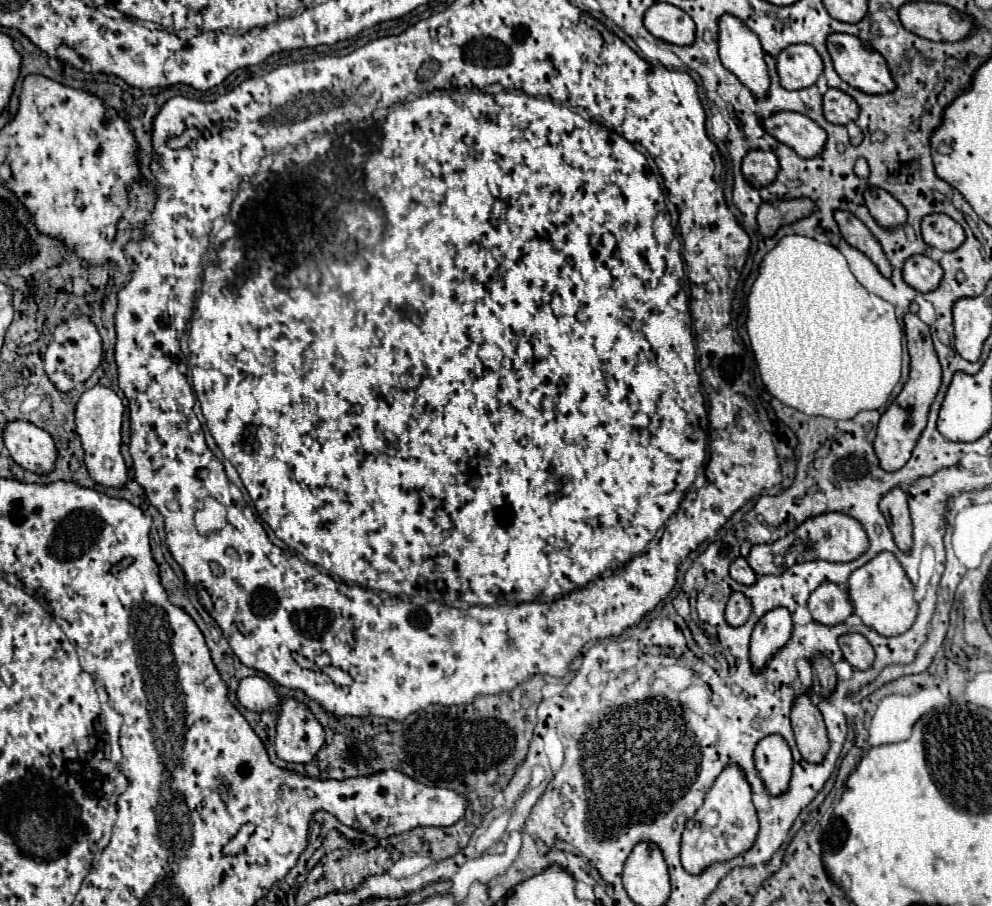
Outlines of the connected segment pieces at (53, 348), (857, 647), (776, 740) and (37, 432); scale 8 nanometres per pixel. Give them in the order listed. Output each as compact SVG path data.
M73 315L71 319L59 323L51 343L47 345L45 373L59 391L71 391L77 383L83 383L91 377L91 373L99 367L101 359L103 359L103 343L97 327L91 323L91 319L87 319L87 315Z
M857 633L843 635L839 639L839 647L843 651L843 659L847 663L851 663L853 669L865 671L865 669L871 667L873 659L875 659L875 651L863 635L857 635Z
M769 735L757 743L755 769L769 795L783 795L789 791L791 765L791 749L781 735Z
M13 421L5 427L3 439L15 463L23 469L37 475L47 475L55 469L57 449L47 431L27 421Z

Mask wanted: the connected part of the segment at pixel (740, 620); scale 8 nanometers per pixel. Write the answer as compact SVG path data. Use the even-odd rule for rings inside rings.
M733 593L727 601L727 609L725 609L725 621L731 627L741 627L751 615L751 603L743 593Z

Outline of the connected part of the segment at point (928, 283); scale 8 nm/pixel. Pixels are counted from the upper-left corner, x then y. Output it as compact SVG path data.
M913 255L903 265L903 279L919 293L935 291L943 279L943 269L927 255Z

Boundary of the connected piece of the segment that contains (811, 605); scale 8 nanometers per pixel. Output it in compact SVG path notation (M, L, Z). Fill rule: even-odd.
M835 583L819 585L811 593L807 601L807 609L811 611L811 617L815 623L821 623L827 627L845 623L845 619L853 613L847 591L841 591Z

